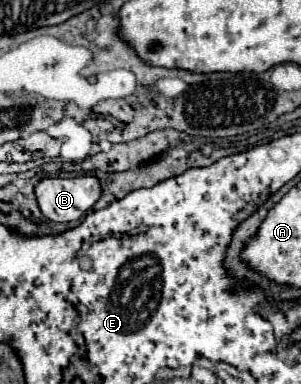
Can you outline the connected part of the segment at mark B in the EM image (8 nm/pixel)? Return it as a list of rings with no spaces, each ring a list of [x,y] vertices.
[[[46,177],[36,185],[38,207],[44,217],[56,223],[80,219],[102,195],[96,177]]]

